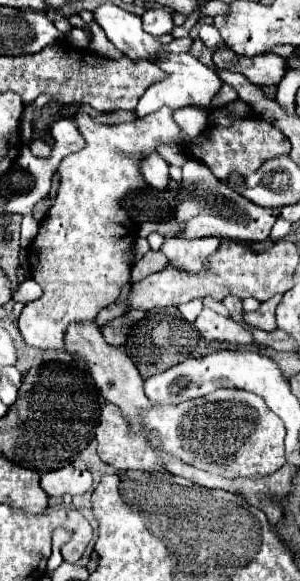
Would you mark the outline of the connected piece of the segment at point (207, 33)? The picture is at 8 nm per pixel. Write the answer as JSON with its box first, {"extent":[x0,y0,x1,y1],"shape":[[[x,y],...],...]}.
{"extent":[200,26,226,50],"shape":[[[202,26],[200,28],[200,40],[204,42],[204,46],[208,46],[208,48],[212,48],[212,50],[216,50],[216,48],[224,48],[226,44],[224,44],[224,40],[222,40],[222,36],[220,36],[220,32],[218,32],[218,28],[214,28],[214,26]]]}

